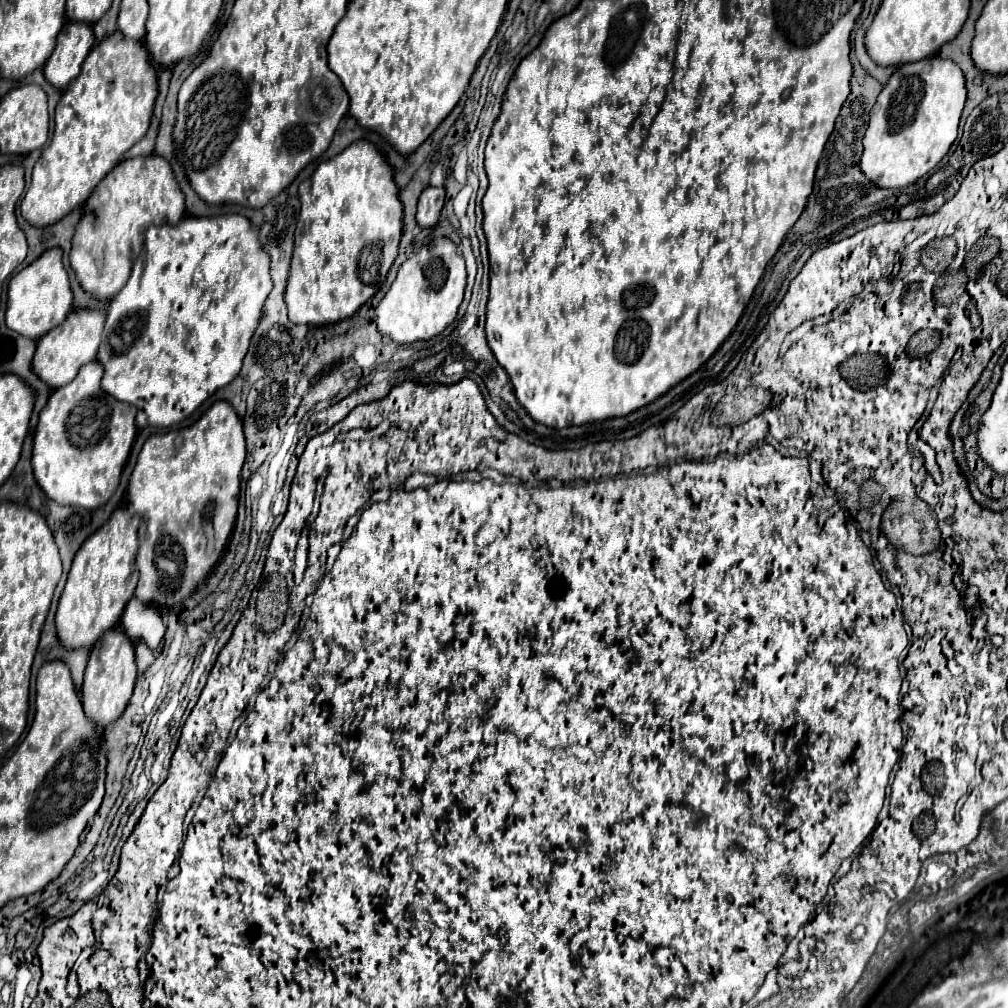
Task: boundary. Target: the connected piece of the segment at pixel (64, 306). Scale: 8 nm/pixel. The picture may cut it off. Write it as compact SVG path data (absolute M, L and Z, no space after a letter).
M49 249L39 259L35 259L31 265L15 273L9 281L7 291L7 327L27 339L37 341L45 333L49 333L55 325L63 323L67 313L71 311L73 293L69 285L67 271L61 263L61 249Z

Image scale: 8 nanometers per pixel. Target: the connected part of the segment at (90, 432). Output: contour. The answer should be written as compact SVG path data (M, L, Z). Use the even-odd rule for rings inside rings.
M93 361L91 365L83 365L77 373L75 381L55 389L39 415L35 441L33 441L33 471L39 487L59 505L83 505L83 509L99 509L103 507L119 485L119 477L123 465L129 457L137 425L135 425L135 409L131 405L119 403L113 397L103 397L99 387L103 375L103 367Z

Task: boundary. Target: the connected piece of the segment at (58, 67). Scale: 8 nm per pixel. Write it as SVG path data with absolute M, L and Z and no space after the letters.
M67 21L57 37L57 45L45 63L43 71L47 81L57 89L67 89L79 75L81 63L95 45L93 31L87 23Z

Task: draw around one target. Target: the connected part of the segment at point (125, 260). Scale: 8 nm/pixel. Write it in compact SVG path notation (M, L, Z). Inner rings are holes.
M147 155L147 157L133 157L123 159L117 167L113 167L105 179L95 187L87 203L83 203L81 209L81 221L77 223L77 231L73 235L73 249L69 253L71 267L79 279L79 285L83 291L93 295L97 301L111 301L115 293L127 283L131 265L143 247L145 231L155 221L175 225L185 213L185 195L181 193L175 175L171 171L171 165L159 157L159 155Z

